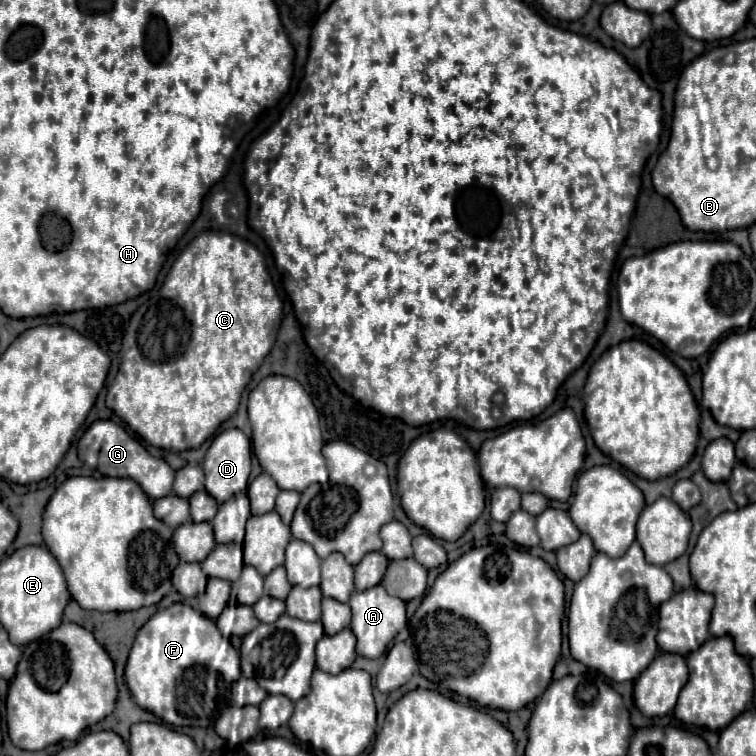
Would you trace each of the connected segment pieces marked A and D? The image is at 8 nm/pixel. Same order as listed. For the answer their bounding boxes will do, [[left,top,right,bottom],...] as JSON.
[[349,585,407,659],[203,429,251,503]]

